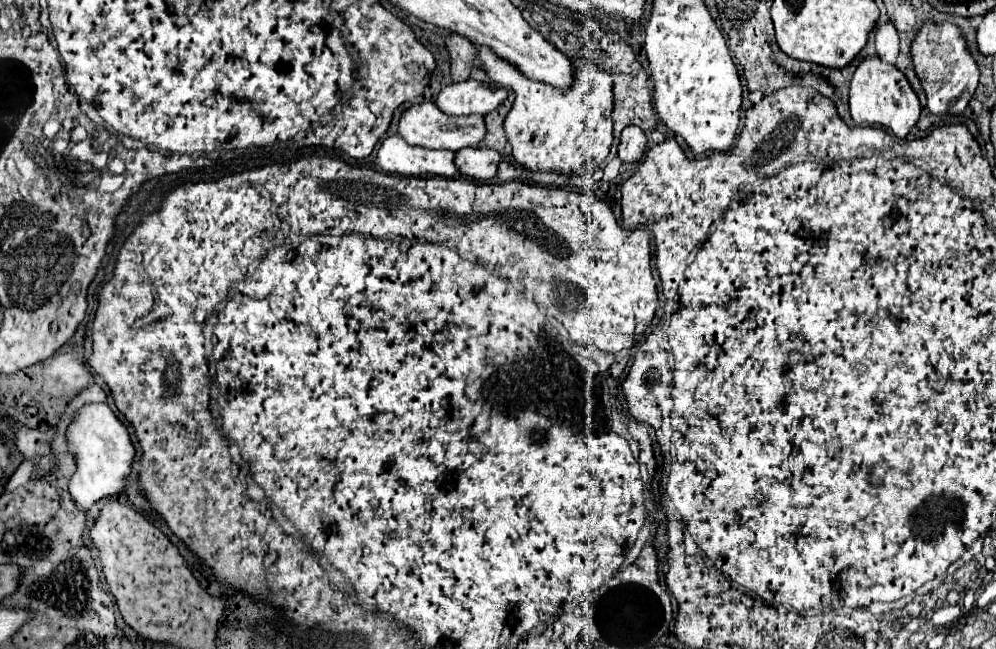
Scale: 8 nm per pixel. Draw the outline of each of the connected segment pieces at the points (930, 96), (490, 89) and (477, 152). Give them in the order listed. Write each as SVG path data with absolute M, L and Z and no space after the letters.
M926 21L910 45L910 57L914 73L920 79L922 89L926 93L928 109L934 115L960 115L968 107L980 77L978 65L968 51L960 27L950 21Z
M468 79L462 83L446 85L438 97L436 105L446 115L488 115L506 99L506 89L496 85L484 85L480 81Z
M468 147L460 149L456 155L456 165L460 175L476 179L476 181L490 181L500 163L500 153L492 149L480 149L480 147Z

